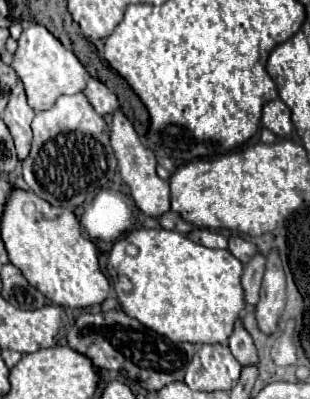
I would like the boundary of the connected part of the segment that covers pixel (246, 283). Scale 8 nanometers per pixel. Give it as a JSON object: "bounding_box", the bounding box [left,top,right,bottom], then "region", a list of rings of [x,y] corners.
{"bounding_box":[242,251,266,305],"region":[[[258,251],[246,265],[244,265],[244,275],[242,275],[242,287],[246,291],[246,303],[256,305],[258,303],[258,293],[264,277],[264,261],[266,257]]]}

